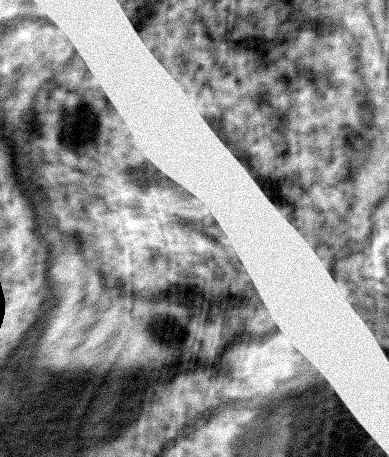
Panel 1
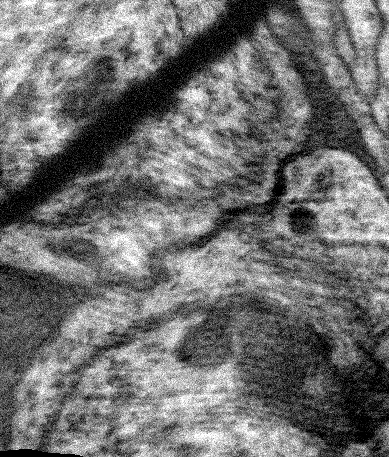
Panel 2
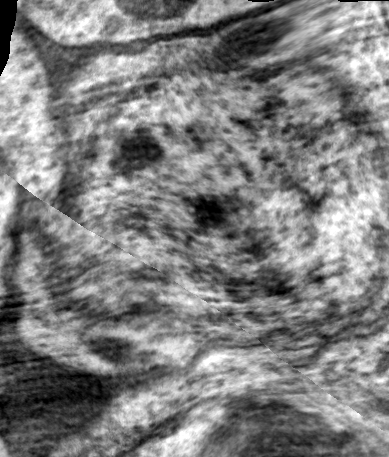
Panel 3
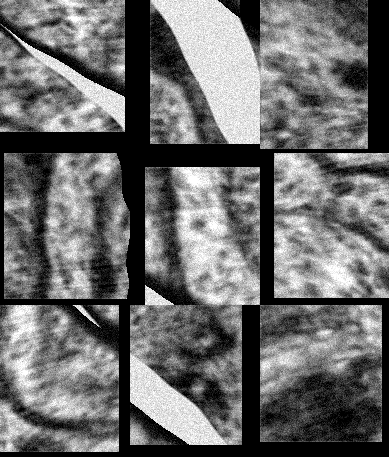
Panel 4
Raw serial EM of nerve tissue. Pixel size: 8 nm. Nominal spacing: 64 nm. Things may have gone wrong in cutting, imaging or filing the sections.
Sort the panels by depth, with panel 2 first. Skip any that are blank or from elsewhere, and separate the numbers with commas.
2, 1, 3, 4

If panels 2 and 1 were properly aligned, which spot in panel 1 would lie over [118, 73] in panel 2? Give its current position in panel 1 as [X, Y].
[101, 121]

